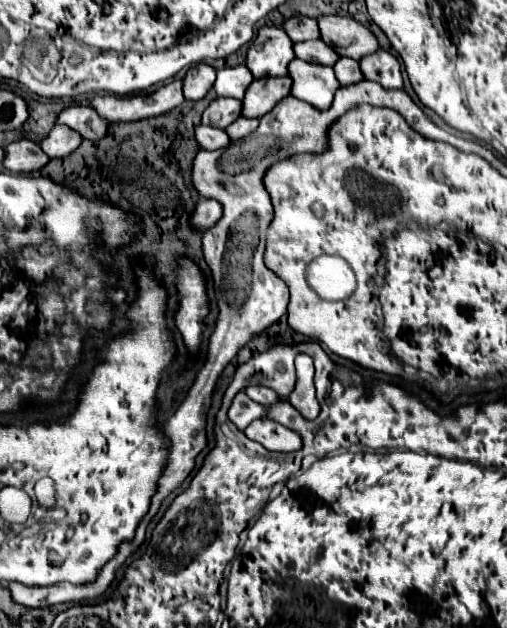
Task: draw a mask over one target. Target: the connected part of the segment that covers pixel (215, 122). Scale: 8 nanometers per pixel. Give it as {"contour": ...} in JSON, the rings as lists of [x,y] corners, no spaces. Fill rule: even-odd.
{"contour":[[[216,98],[202,116],[202,124],[216,126],[216,128],[228,128],[232,122],[240,118],[240,100],[232,98]]]}

